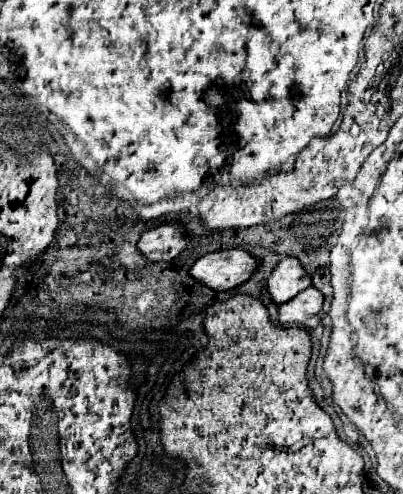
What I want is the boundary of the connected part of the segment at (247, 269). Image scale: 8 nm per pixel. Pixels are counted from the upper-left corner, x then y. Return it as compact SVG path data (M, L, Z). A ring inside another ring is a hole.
M218 250L194 262L190 274L212 290L232 290L252 276L258 260L246 250Z

